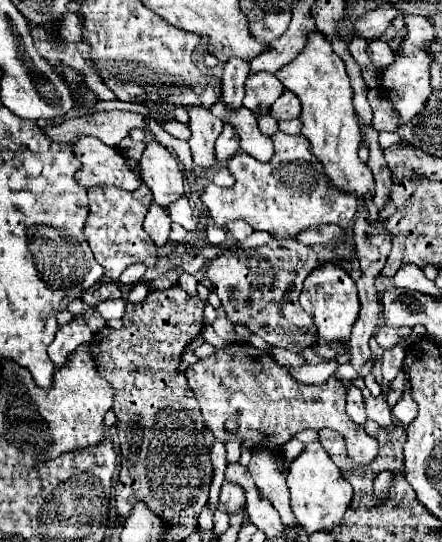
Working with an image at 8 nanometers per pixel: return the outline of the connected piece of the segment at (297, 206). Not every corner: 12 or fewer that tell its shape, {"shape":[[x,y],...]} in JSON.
{"shape":[[274,134],[266,164],[230,158],[234,188],[200,200],[218,226],[276,238],[348,228],[358,202],[326,188],[302,136]]}

